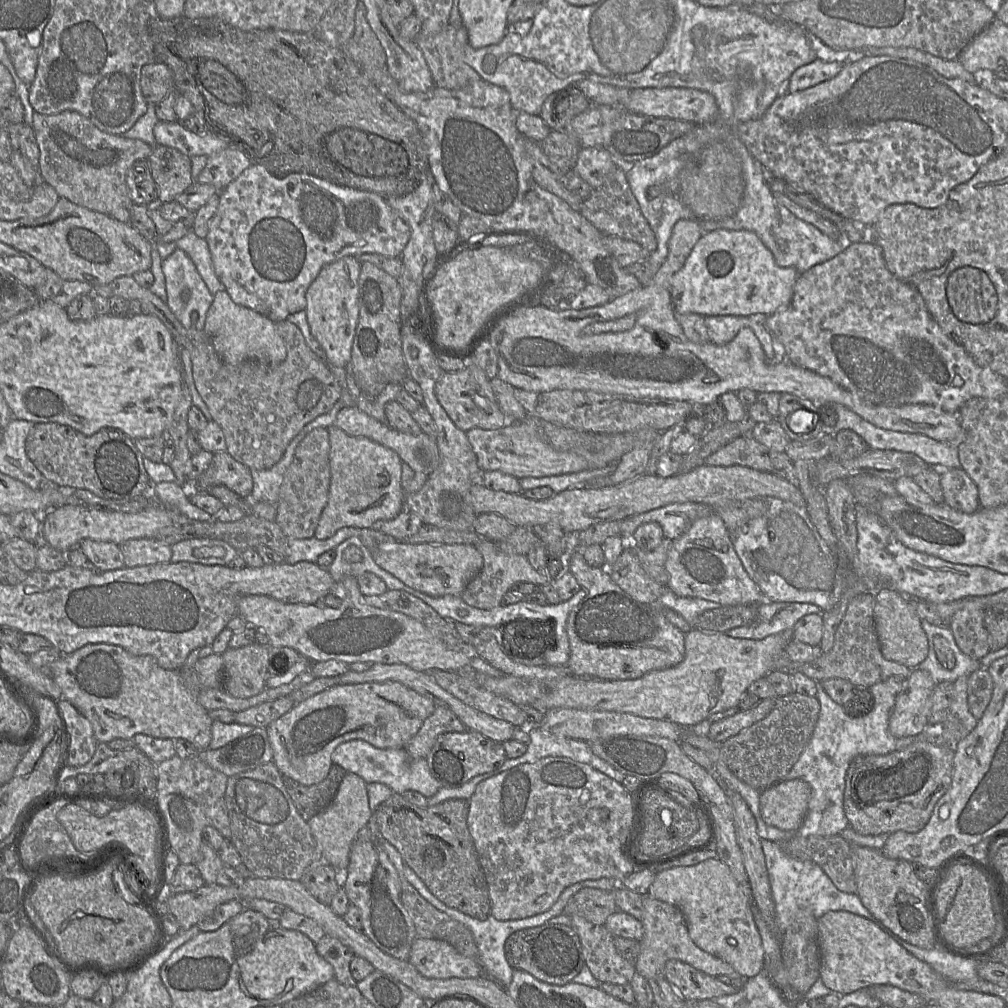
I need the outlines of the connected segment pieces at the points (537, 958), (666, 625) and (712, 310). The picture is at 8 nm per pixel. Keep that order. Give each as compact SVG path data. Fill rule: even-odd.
M546 922L541 926L512 933L504 943L504 953L513 969L523 970L537 980L552 985L570 983L584 965L578 934L571 926L560 923Z
M576 549L566 558L566 568L581 588L587 590L586 596L570 611L567 618L570 644L570 656L566 665L568 673L579 678L629 680L682 662L685 656L685 634L665 617L662 609L657 606L658 602L642 603L632 598L613 582L608 569L588 565L581 549Z
M719 229L704 233L698 240L684 266L670 280L672 304L677 315L696 313L704 317L736 315L772 315L792 299L800 275L795 268L780 267L773 254L752 231Z

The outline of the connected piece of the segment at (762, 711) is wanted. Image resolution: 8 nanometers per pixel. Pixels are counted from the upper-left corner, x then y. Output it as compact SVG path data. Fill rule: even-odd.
M776 698L761 700L756 706L711 724L708 737L715 742L724 742L742 729L765 718L774 708Z

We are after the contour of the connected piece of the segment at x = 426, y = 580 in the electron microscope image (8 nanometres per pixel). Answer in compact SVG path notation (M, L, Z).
M397 542L387 550L371 553L375 563L402 583L431 597L460 596L479 573L483 557L473 544L408 544Z

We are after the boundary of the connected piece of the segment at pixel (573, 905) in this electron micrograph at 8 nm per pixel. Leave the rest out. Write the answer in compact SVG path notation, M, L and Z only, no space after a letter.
M583 888L574 894L566 904L563 915L579 915L587 921L604 925L606 919L617 911L614 891Z

